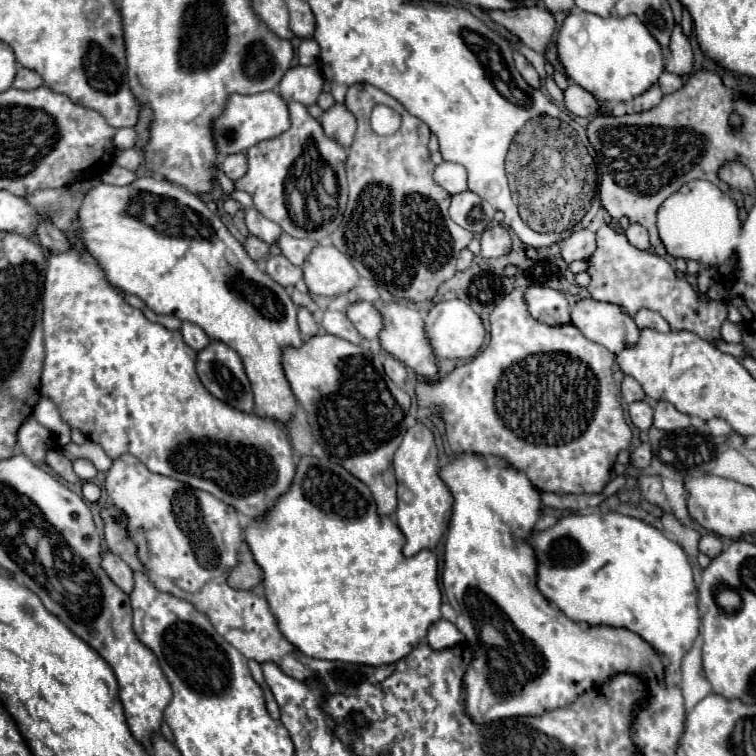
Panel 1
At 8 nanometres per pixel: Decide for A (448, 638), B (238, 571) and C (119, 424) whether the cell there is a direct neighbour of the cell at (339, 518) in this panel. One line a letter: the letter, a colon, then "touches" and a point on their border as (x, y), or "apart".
A: touches (430, 626)
B: touches (256, 562)
C: touches (281, 494)

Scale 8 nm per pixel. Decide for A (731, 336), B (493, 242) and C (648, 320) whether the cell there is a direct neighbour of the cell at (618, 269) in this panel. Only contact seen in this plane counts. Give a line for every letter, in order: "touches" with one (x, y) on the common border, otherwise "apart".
A: touches (720, 328)
B: apart
C: touches (658, 314)

